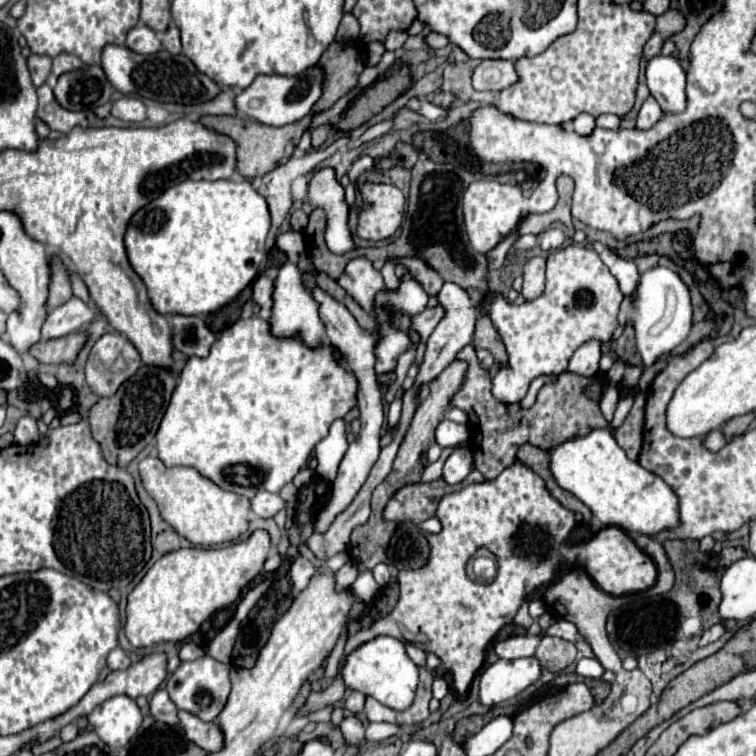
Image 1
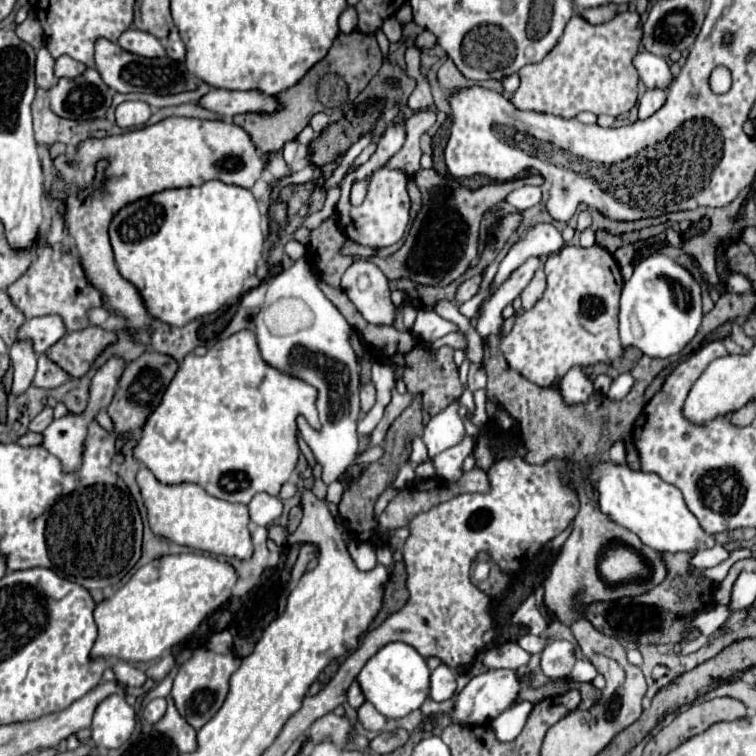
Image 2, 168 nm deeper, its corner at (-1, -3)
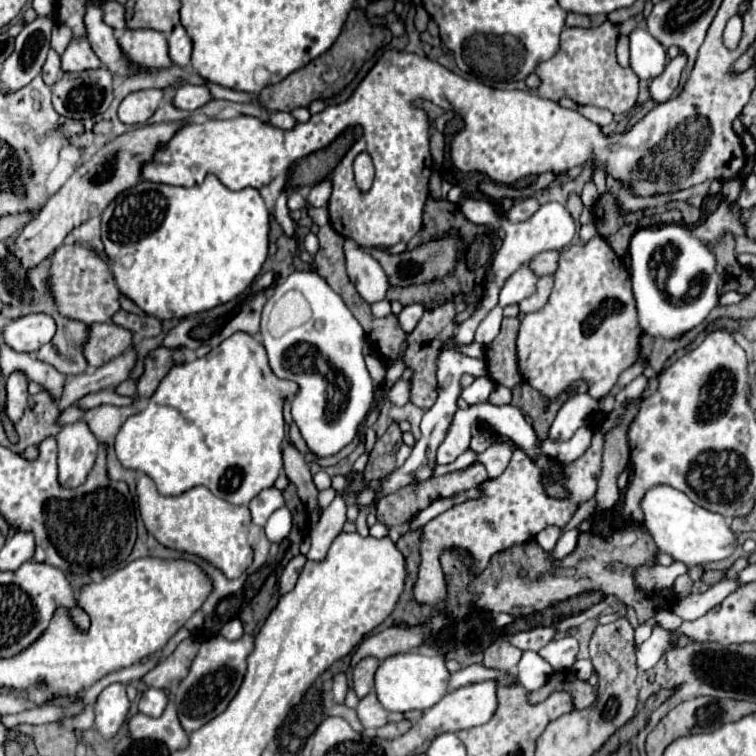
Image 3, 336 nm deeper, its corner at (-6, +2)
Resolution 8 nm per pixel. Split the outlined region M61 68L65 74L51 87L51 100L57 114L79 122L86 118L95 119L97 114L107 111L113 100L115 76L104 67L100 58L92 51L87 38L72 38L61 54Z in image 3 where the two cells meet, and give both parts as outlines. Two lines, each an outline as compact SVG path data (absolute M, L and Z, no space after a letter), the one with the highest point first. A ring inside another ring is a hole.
M73 37L64 53L61 54L61 68L65 73L84 72L84 70L102 67L104 64L92 51L92 47L85 37Z
M105 67L84 70L84 72L66 72L51 87L51 100L54 110L60 116L79 122L86 118L94 118L107 111L113 100L115 76Z

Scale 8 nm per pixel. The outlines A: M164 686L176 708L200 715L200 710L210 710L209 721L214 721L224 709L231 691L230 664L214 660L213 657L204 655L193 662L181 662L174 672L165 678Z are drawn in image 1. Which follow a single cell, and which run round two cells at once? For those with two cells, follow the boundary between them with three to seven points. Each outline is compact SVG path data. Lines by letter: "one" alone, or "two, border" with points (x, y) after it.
A: one

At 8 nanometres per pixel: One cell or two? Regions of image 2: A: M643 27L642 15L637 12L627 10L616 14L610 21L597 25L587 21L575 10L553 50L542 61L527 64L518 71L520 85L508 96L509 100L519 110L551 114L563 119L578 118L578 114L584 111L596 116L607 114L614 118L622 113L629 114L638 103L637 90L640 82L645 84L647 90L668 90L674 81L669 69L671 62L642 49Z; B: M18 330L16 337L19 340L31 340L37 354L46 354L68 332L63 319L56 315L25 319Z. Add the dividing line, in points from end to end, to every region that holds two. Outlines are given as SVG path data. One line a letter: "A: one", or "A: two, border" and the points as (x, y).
A: two, border (641, 48), (632, 60), (640, 81)
B: one

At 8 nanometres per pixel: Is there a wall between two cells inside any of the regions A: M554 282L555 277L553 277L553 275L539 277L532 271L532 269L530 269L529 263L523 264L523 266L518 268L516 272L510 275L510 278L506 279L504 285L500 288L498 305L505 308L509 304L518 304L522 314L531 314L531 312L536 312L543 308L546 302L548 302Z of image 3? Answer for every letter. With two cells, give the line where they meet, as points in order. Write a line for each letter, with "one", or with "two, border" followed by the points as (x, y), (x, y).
A: two, border (539, 277), (535, 289), (518, 304)

